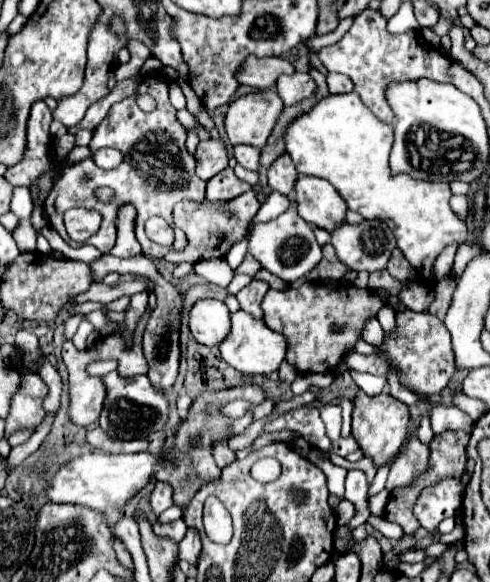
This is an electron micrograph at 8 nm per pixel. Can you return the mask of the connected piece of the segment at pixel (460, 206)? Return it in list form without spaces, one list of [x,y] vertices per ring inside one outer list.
[[[453,195],[451,197],[451,209],[455,209],[455,213],[459,217],[463,217],[463,221],[467,221],[467,217],[471,213],[471,199],[467,195]]]

